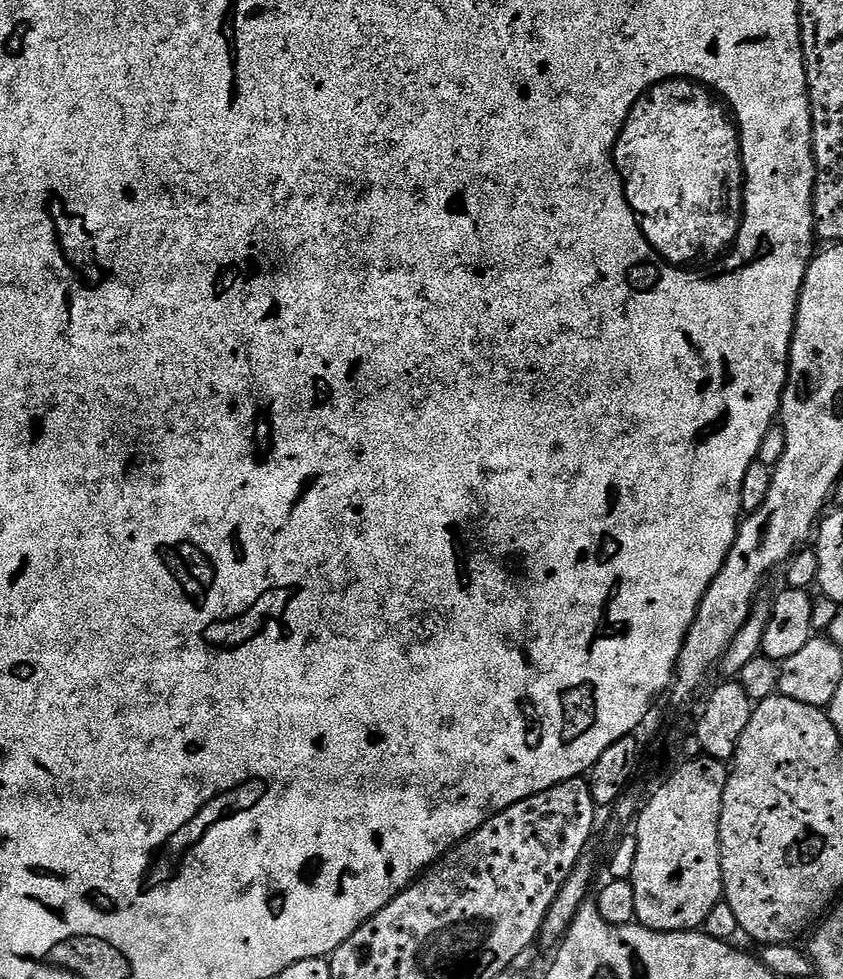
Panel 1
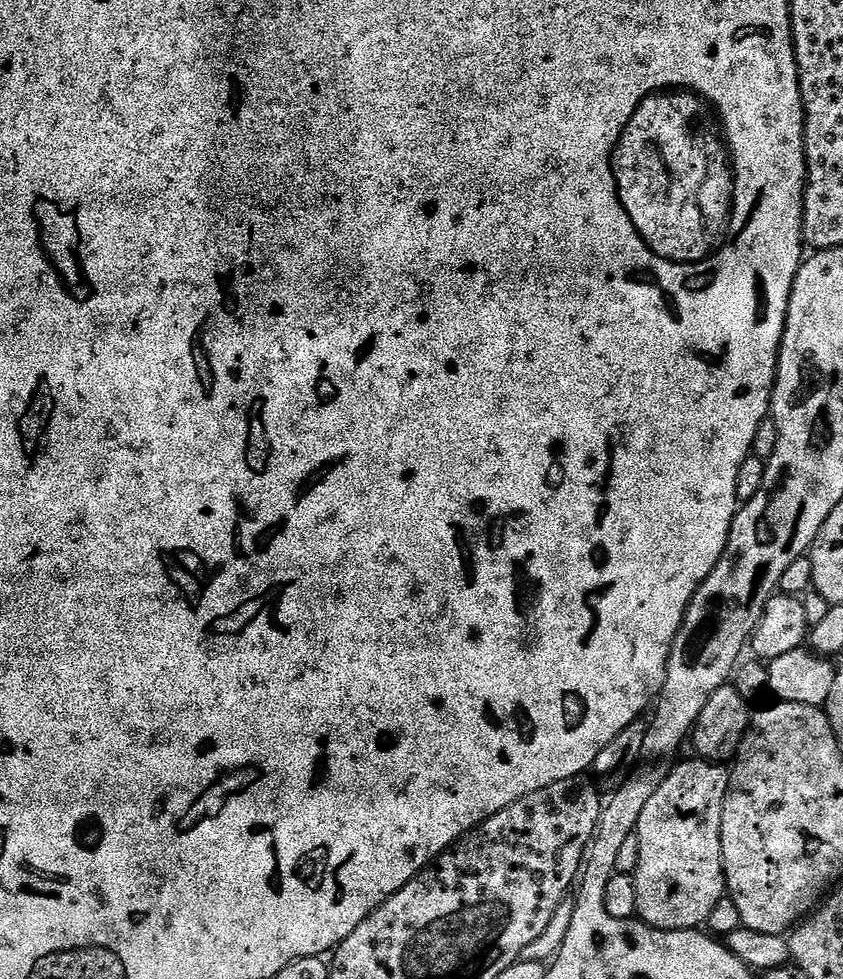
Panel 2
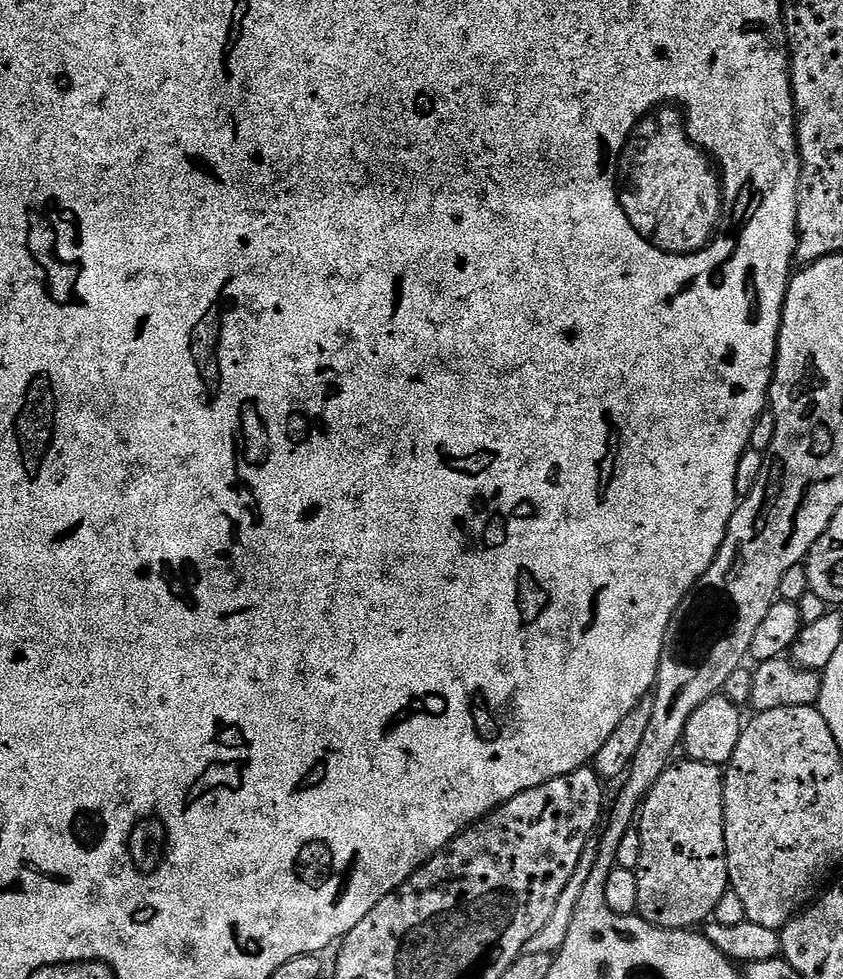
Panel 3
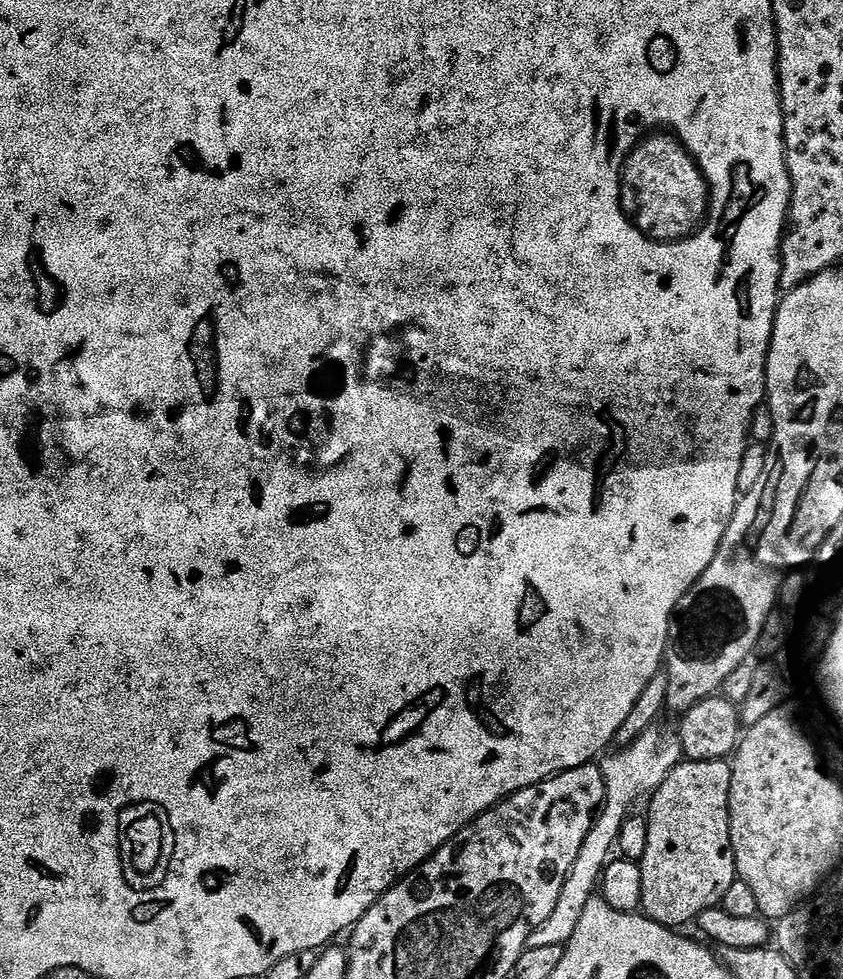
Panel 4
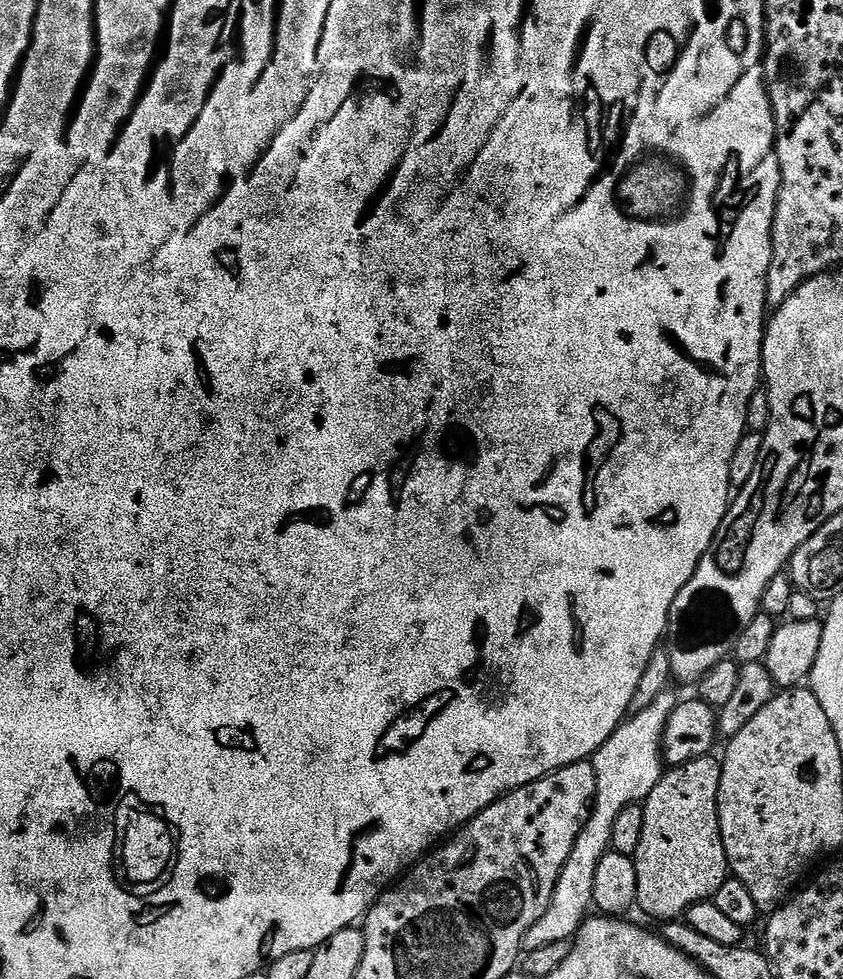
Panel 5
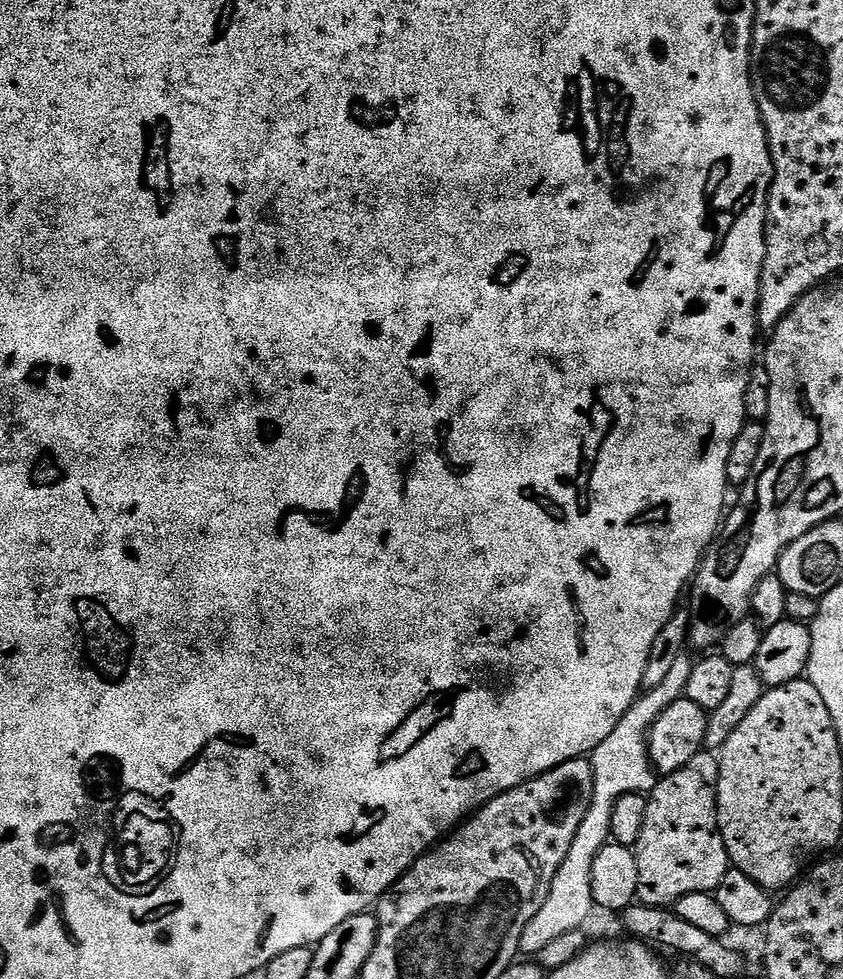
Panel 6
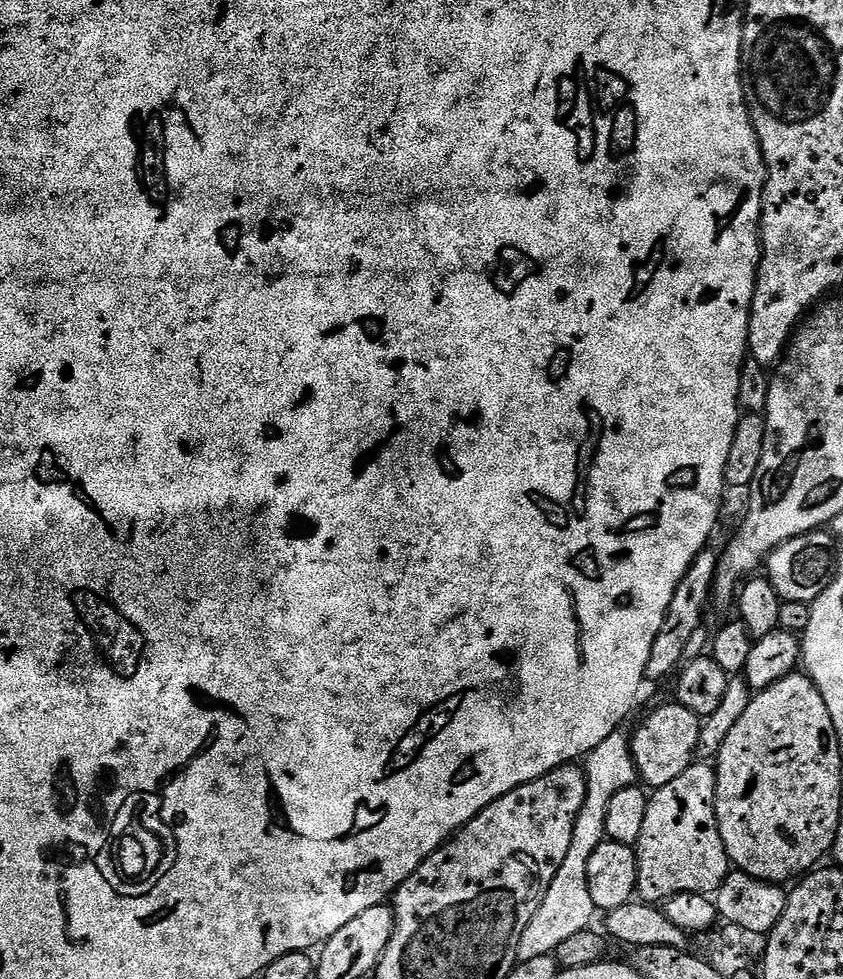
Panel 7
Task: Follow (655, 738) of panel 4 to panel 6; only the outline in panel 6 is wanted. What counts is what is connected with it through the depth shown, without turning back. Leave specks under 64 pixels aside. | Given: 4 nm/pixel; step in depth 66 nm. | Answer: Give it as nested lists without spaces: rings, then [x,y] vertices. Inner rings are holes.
[[[679,656],[662,683],[637,696],[630,710],[622,714],[622,722],[618,722],[610,735],[591,752],[594,774],[592,801],[586,810],[586,818],[582,818],[582,826],[578,826],[578,834],[574,834],[574,842],[570,842],[570,854],[566,854],[562,866],[558,866],[558,874],[554,874],[554,882],[546,902],[542,902],[542,910],[538,910],[538,914],[530,918],[530,926],[522,930],[520,952],[525,957],[539,957],[540,951],[550,942],[562,938],[562,934],[575,928],[583,929],[588,915],[594,912],[590,874],[594,870],[594,858],[598,858],[598,850],[610,842],[610,814],[614,814],[614,802],[626,794],[651,793],[656,787],[658,773],[648,753],[648,735],[666,706],[674,706],[674,702],[685,699],[694,663],[690,656]]]

